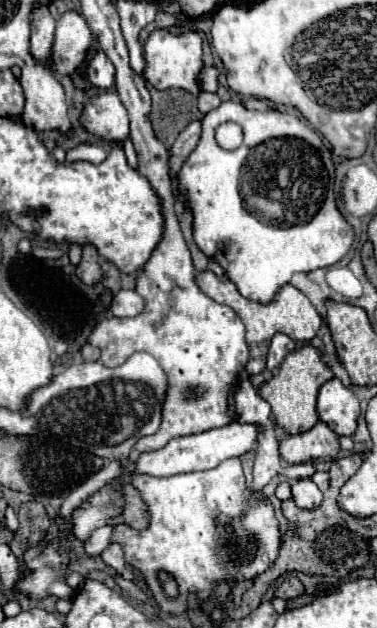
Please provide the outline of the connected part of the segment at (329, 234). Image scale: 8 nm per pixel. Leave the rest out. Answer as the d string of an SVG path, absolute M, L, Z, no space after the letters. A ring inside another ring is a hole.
M222 102L216 110L208 112L202 120L202 138L196 150L184 162L180 174L180 194L182 200L194 210L194 240L198 248L226 270L226 276L238 286L244 298L254 302L270 302L278 288L290 282L296 272L312 272L316 268L326 268L336 264L346 256L352 246L354 234L350 224L336 208L334 200L334 162L330 150L324 146L322 138L304 124L298 116L270 110L250 110L244 102ZM222 122L236 122L244 132L244 142L236 150L224 150L216 144L214 132ZM270 186L272 198L278 202L264 204L256 202L254 208L248 206L250 194L260 194L260 190Z

